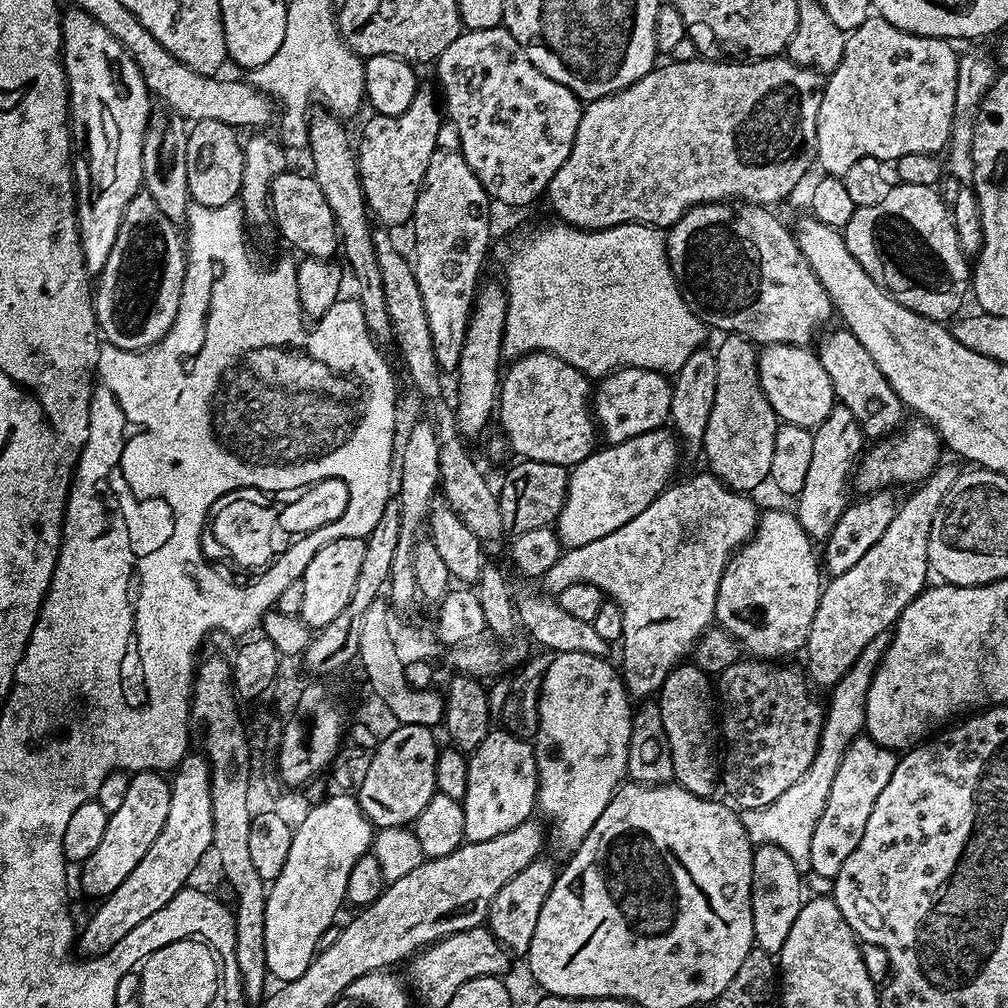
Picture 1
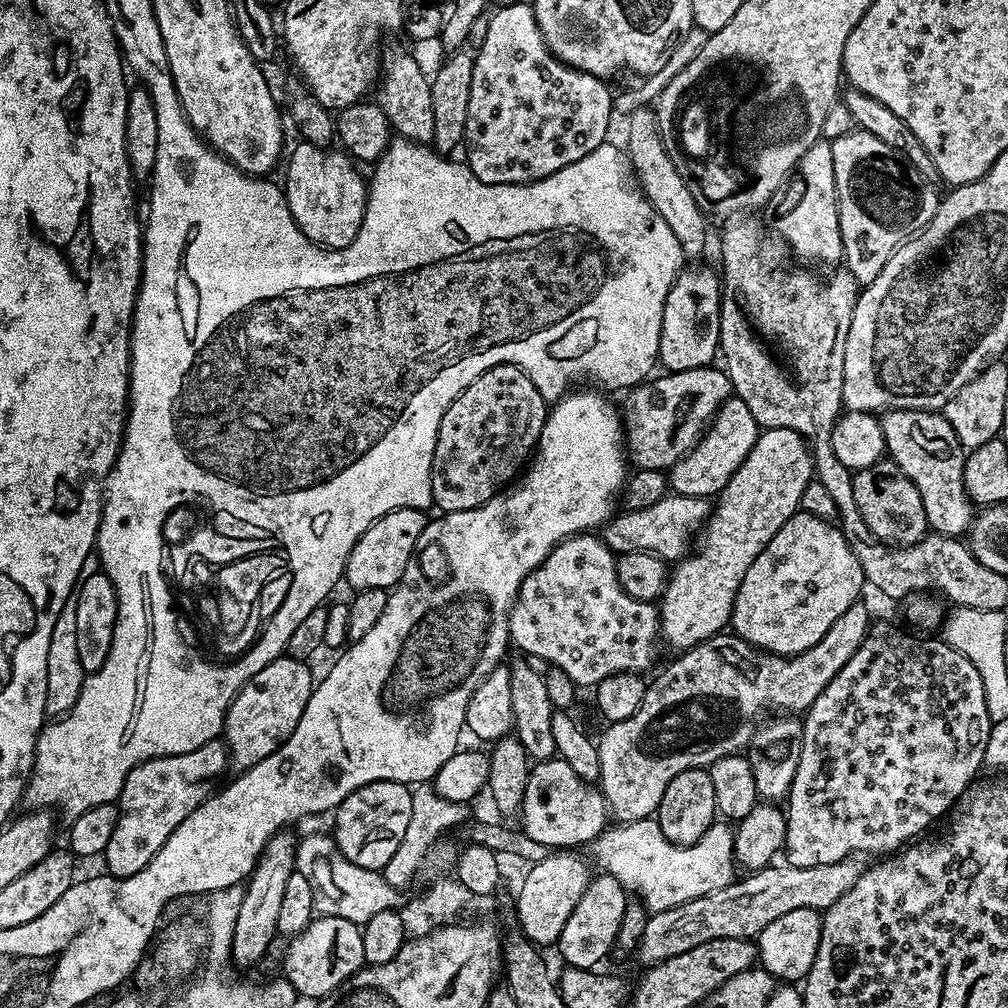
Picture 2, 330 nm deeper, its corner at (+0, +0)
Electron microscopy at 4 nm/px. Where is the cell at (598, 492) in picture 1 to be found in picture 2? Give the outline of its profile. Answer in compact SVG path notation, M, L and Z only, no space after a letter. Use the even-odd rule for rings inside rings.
M737 398L728 399L716 411L715 420L712 421L700 442L695 444L667 473L671 491L677 496L703 496L705 498L719 496L726 486L726 482L730 482L730 478L734 478L734 470L738 470L738 466L742 466L742 462L746 462L746 454L750 454L750 450L754 450L754 442L760 437L761 431L761 427L754 420L754 415L750 414L750 409L744 402Z

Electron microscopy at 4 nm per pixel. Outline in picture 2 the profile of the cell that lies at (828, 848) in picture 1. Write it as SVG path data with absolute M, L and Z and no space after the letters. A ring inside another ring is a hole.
M884 620L878 621L877 624L875 621L874 626L869 627L868 637L862 642L862 646L858 646L858 650L854 650L854 658L850 658L850 662L846 662L846 666L842 666L838 674L834 674L830 686L826 686L826 690L822 690L822 694L814 698L808 711L803 713L802 723L804 733L800 739L798 770L786 797L788 825L782 849L783 855L788 855L785 856L787 863L799 868L830 866L834 862L842 862L860 854L856 852L892 854L901 846L915 841L924 834L919 832L926 831L940 815L943 817L977 779L976 771L985 767L987 738L993 724L990 714L986 714L986 694L982 690L982 678L978 678L978 670L974 670L974 666L962 653L945 644L943 639L923 640L920 636L911 636L908 632L891 628Z

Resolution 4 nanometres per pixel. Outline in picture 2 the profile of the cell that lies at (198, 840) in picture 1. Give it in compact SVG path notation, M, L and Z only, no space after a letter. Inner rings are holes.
M287 654L278 657L270 666L262 666L246 686L234 698L224 719L222 739L228 745L228 759L231 767L243 770L270 758L294 734L306 702L314 687L311 670L304 660L296 660Z

